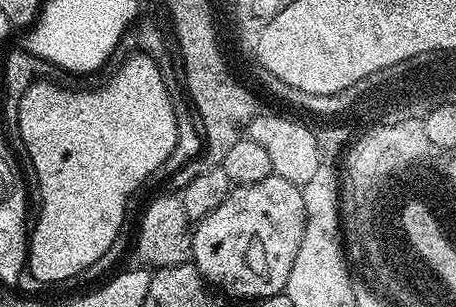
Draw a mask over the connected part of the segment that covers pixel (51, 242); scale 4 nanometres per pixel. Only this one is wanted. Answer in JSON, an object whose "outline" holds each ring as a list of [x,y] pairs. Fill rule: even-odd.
{"outline":[[[138,52],[129,55],[129,58],[106,79],[102,85],[97,85],[94,89],[64,89],[61,85],[56,85],[53,81],[43,81],[37,79],[32,85],[27,87],[26,93],[22,95],[18,111],[18,134],[19,139],[25,144],[25,149],[29,152],[29,161],[33,164],[33,169],[37,172],[37,185],[41,188],[41,218],[37,221],[37,226],[32,226],[31,240],[29,241],[29,255],[27,258],[27,273],[37,281],[65,281],[68,277],[73,277],[76,273],[84,271],[88,265],[97,265],[102,255],[113,245],[113,240],[122,232],[121,224],[125,221],[125,204],[129,201],[129,196],[144,183],[150,176],[156,174],[157,169],[171,155],[171,151],[177,142],[176,113],[173,110],[172,99],[168,95],[167,87],[164,85],[163,75],[156,62],[141,61]]]}

